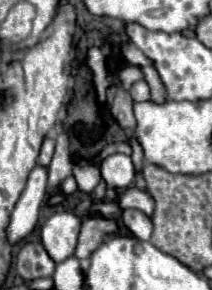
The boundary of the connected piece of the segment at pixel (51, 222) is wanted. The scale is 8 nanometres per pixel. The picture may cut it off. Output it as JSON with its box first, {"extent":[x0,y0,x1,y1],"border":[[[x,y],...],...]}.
{"extent":[42,210,84,262],"border":[[[72,210],[54,212],[42,226],[42,244],[54,262],[62,262],[74,254],[84,218]]]}

